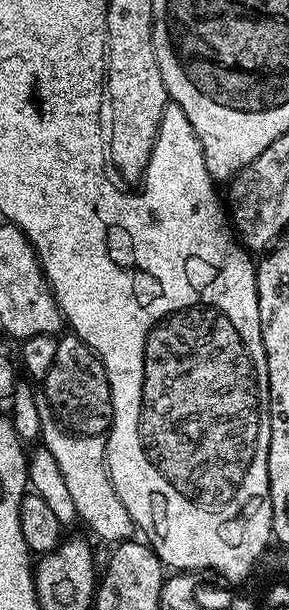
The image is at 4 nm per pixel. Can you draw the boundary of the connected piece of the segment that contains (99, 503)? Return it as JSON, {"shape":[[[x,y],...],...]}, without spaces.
{"shape":[[[42,387],[34,389],[34,405],[37,406],[41,444],[52,453],[74,500],[77,518],[89,525],[98,539],[110,545],[127,542],[136,533],[136,526],[113,487],[107,469],[107,438],[104,435],[78,436],[64,428],[56,414],[50,397]]]}

